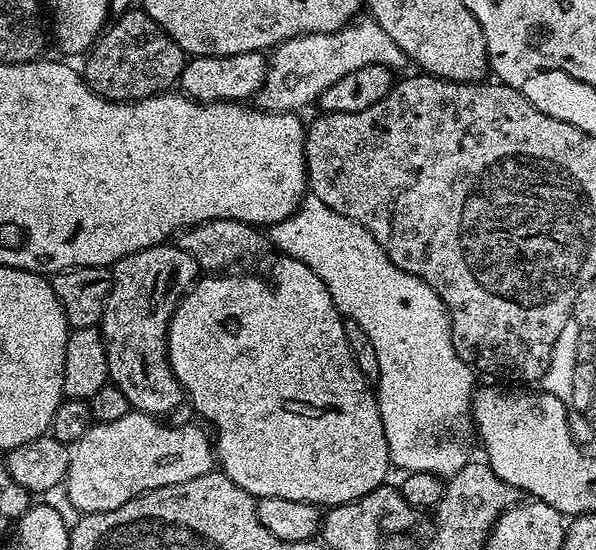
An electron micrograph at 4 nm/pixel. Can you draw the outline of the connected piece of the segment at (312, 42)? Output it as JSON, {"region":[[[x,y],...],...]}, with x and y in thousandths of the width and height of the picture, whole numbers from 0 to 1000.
{"region":[[[597,35],[586,45],[559,56],[557,60],[508,60],[502,67],[487,67],[453,91],[448,113],[448,135],[443,155],[433,165],[433,196],[446,198],[458,205],[487,205],[502,202],[507,191],[534,185],[535,176],[545,165],[545,158],[559,158],[572,136],[586,136],[586,129],[599,129],[599,122],[619,122],[621,118],[643,118],[648,125],[668,129],[680,116],[680,105],[673,85],[639,56],[639,49],[621,35]]]}

